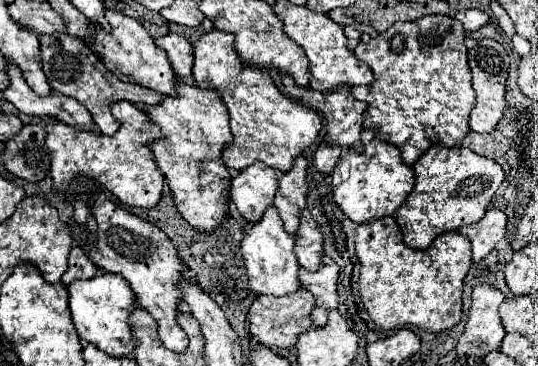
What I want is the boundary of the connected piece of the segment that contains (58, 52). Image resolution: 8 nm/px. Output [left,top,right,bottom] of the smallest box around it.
[40,35,162,135]

